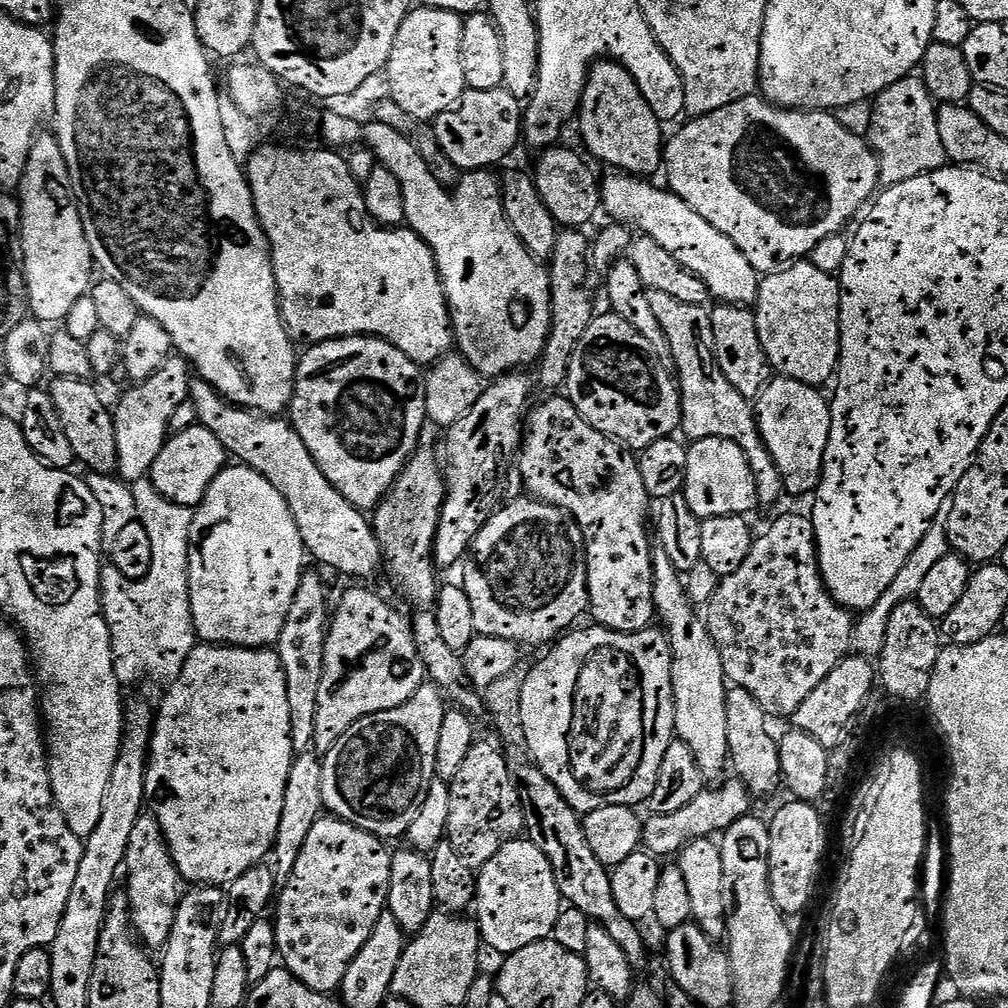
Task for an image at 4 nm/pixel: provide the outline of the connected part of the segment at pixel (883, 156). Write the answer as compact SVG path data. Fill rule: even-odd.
M913 74L894 82L894 86L874 97L872 106L872 121L868 124L866 139L878 158L880 184L884 188L896 186L898 182L918 180L922 174L949 163L942 137L938 135L937 101L926 90L919 75Z

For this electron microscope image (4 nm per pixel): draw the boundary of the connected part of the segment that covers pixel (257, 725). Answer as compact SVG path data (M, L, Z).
M197 643L182 672L171 682L164 696L164 701L158 704L156 726L152 729L152 750L148 754L148 774L146 776L147 799L150 810L156 815L168 849L185 881L196 886L227 886L233 884L246 870L257 867L264 855L271 853L276 844L279 823L282 822L283 804L286 802L287 782L290 778L294 761L292 747L292 707L288 697L286 670L280 661L279 651L266 648L230 648L222 644Z

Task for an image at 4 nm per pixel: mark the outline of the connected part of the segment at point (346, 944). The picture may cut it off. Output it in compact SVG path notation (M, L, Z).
M331 814L321 815L314 822L313 829L306 837L294 870L278 894L275 905L276 946L283 967L293 972L310 990L332 994L339 989L346 978L350 964L366 946L378 918L388 906L392 852L381 837L359 828L349 820L342 820Z

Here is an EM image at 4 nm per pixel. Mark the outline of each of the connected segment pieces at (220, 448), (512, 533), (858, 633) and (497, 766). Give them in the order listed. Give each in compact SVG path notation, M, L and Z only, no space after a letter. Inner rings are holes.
M199 426L177 432L164 443L162 454L154 462L150 479L154 487L170 502L195 509L204 500L214 478L226 467L226 449L210 430Z
M523 499L512 500L505 508L497 507L489 515L472 543L462 586L474 606L474 624L479 635L506 638L521 646L548 646L561 634L567 633L583 612L585 615L589 611L588 550L584 532L571 512L544 500Z
M934 524L930 530L923 536L923 540L911 552L910 558L906 564L902 566L902 570L898 572L898 576L894 578L886 593L882 594L882 598L870 609L867 609L857 619L853 627L852 649L855 655L866 656L868 659L877 659L882 650L885 649L886 634L889 630L889 620L897 607L904 601L913 600L922 588L923 579L935 563L940 562L942 558L951 553L948 540L948 529L945 525Z
M477 739L470 746L470 754L466 754L466 762L462 762L462 770L458 770L448 785L450 822L447 839L465 860L476 866L494 858L506 842L517 839L526 828L526 800L521 785L513 769L508 769L505 749L493 740Z

